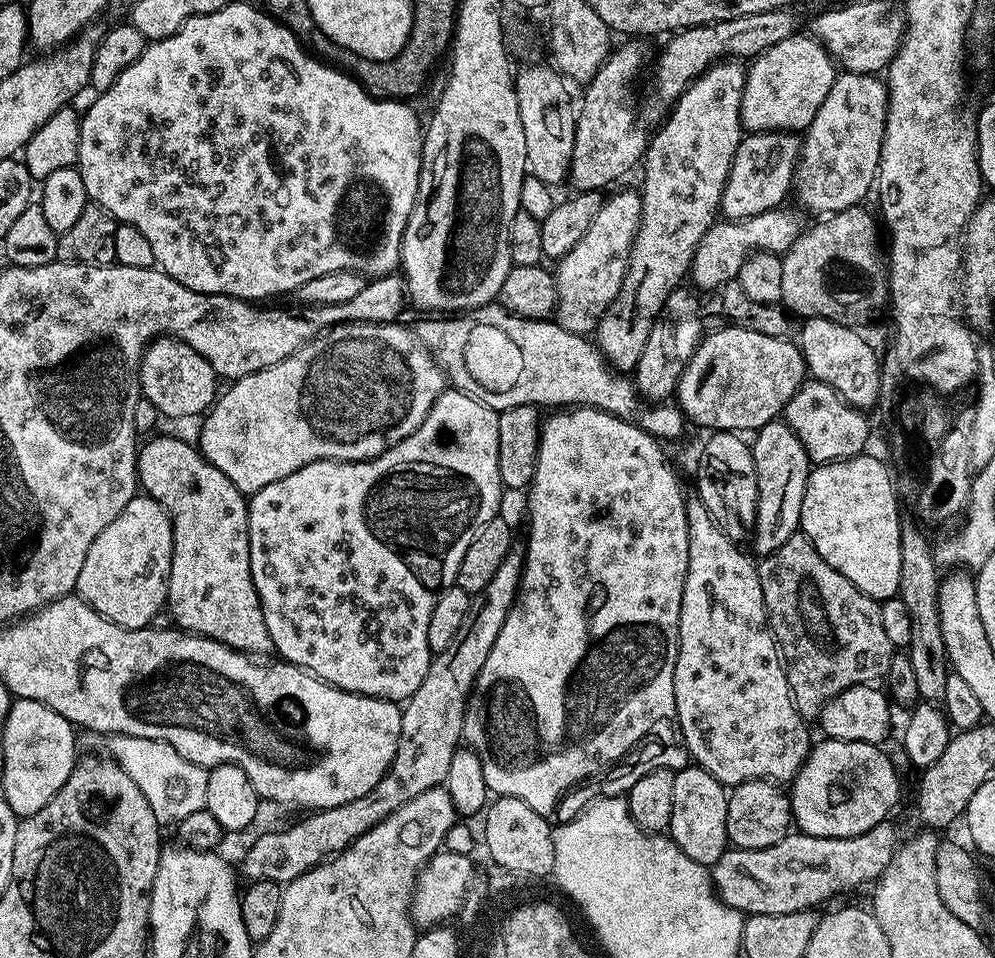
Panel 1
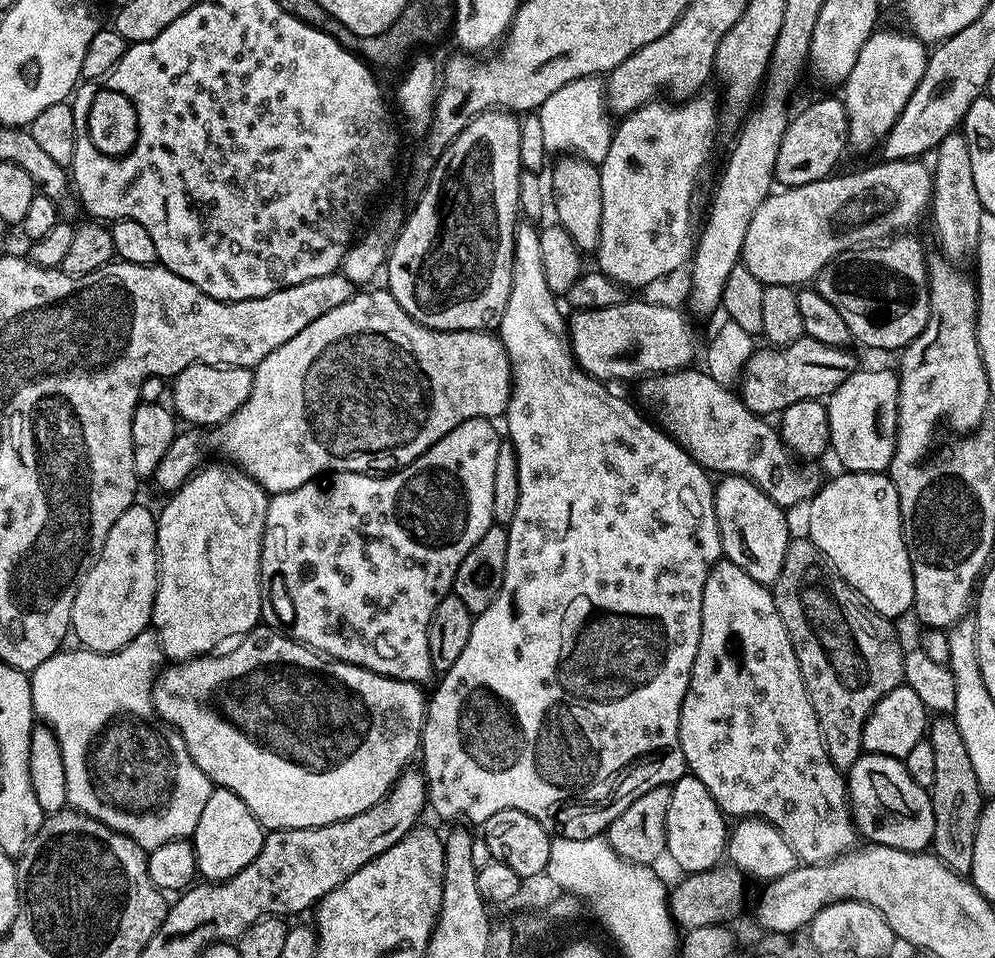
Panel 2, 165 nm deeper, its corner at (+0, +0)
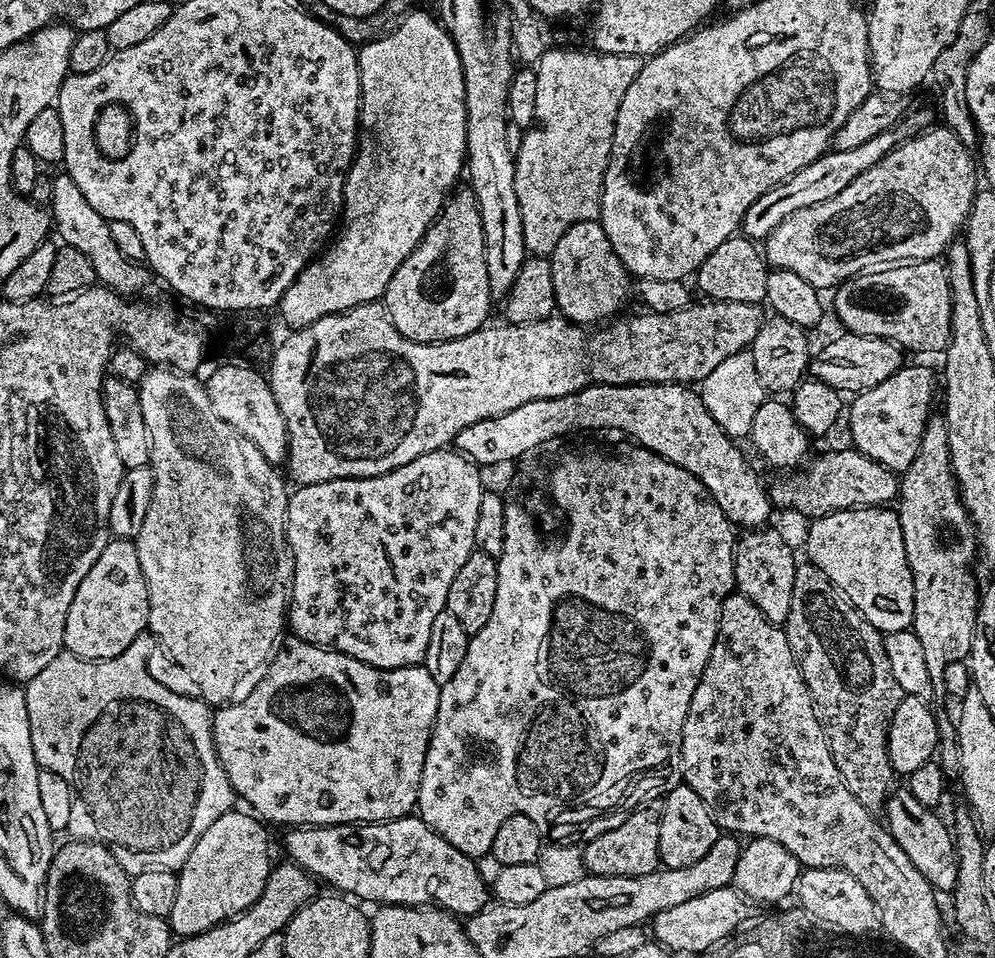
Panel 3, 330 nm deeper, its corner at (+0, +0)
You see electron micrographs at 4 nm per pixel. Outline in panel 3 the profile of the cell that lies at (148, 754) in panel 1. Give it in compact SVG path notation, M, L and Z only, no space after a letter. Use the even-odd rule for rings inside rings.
M145 630L138 634L138 638L134 638L134 642L130 642L130 646L126 646L126 650L122 650L122 654L109 660L84 660L80 656L61 654L58 658L54 658L54 662L50 662L50 666L46 666L44 671L44 676L48 679L51 676L61 676L61 680L37 678L24 688L37 764L41 769L66 778L66 782L72 785L75 795L79 799L80 796L84 799L84 804L88 807L89 814L92 815L77 815L75 817L75 835L85 840L95 840L97 844L105 844L112 852L113 858L124 867L129 877L142 874L151 868L179 870L186 862L190 850L194 850L194 842L198 842L198 838L202 838L202 834L217 818L222 818L222 814L233 811L234 808L232 787L226 778L223 766L220 765L220 759L216 757L209 705L199 698L191 700L190 697L183 696L182 693L175 692L172 688L167 688L162 681L155 680L148 673L148 659L152 656L152 647L155 649L157 644L156 637Z

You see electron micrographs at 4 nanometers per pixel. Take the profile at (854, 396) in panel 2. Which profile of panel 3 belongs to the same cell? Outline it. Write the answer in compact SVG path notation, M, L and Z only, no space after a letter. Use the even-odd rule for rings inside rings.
M911 364L900 368L890 378L886 378L886 382L880 382L878 386L859 393L853 399L856 400L853 404L851 401L846 412L846 424L848 420L848 428L852 431L853 441L851 440L851 443L856 451L866 454L874 462L892 469L897 474L903 474L910 466L910 462L914 462L914 458L918 458L924 431L934 412L932 399L935 398L936 394L938 396L937 373L935 376L924 364Z

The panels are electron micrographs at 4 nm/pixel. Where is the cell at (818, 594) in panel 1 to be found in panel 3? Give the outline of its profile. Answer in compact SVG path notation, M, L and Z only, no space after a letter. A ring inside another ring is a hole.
M811 562L797 563L794 598L790 598L788 623L783 625L783 629L812 696L816 717L824 727L830 754L850 794L854 794L854 798L858 798L858 802L862 802L862 806L866 806L873 814L879 813L894 788L894 773L888 757L888 727L894 718L894 710L898 710L905 696L902 686L898 686L898 678L894 678L894 670L890 668L890 658L886 658L884 636L848 601L844 592L838 590L838 586L834 586L826 574L822 574L818 565Z

